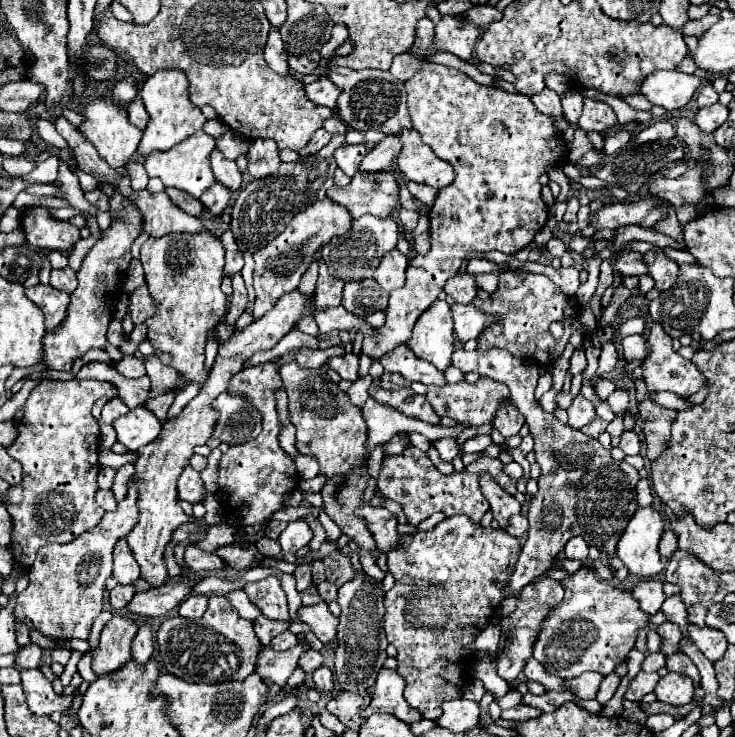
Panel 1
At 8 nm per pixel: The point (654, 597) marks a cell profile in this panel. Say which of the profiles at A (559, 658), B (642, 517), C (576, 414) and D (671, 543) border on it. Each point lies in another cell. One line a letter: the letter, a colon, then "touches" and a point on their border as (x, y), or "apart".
A: touches (638, 604)
B: touches (649, 579)
C: apart
D: apart

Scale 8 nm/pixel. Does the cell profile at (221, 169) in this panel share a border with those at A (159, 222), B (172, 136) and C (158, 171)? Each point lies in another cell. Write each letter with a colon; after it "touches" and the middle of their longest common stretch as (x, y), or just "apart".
A: apart
B: apart
C: touches (211, 165)

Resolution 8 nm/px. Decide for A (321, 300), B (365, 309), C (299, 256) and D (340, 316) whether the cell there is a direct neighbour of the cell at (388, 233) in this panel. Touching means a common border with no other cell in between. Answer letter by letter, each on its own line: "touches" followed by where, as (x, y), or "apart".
A: touches (330, 272)
B: touches (358, 280)
C: touches (334, 236)
D: apart

